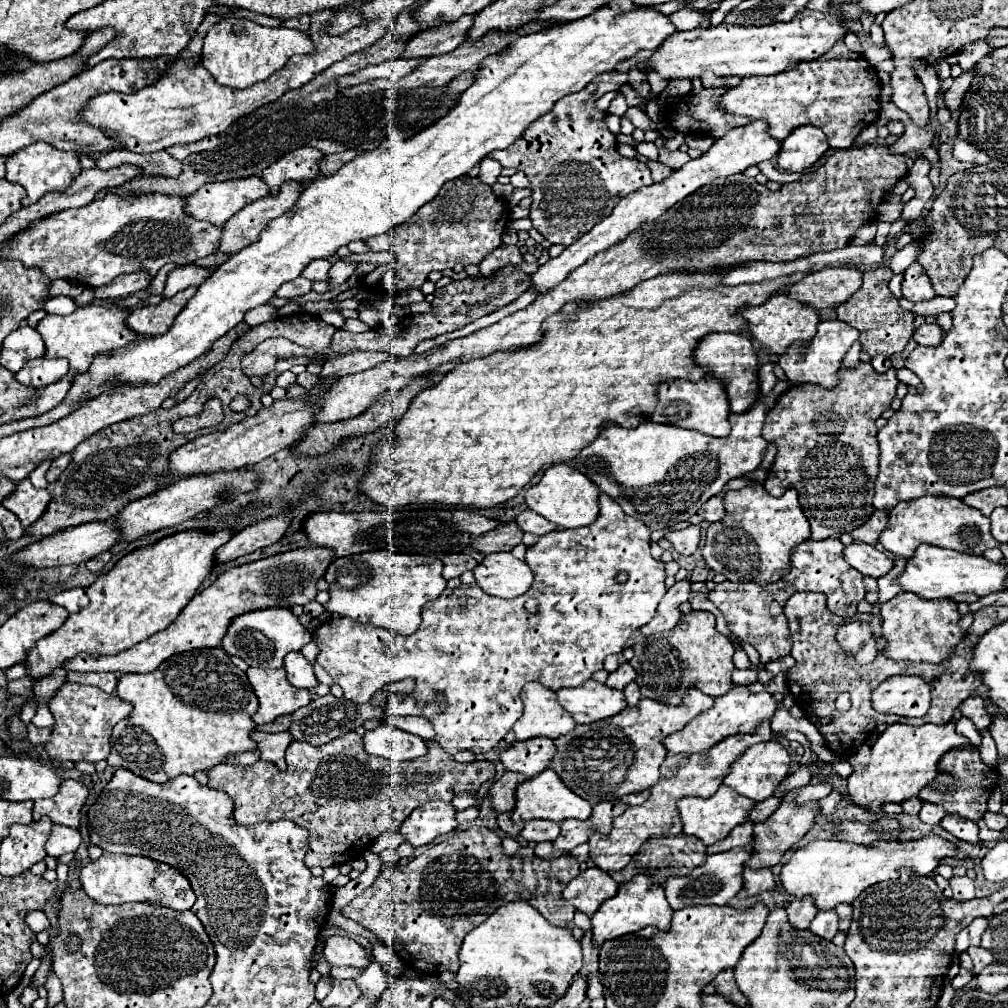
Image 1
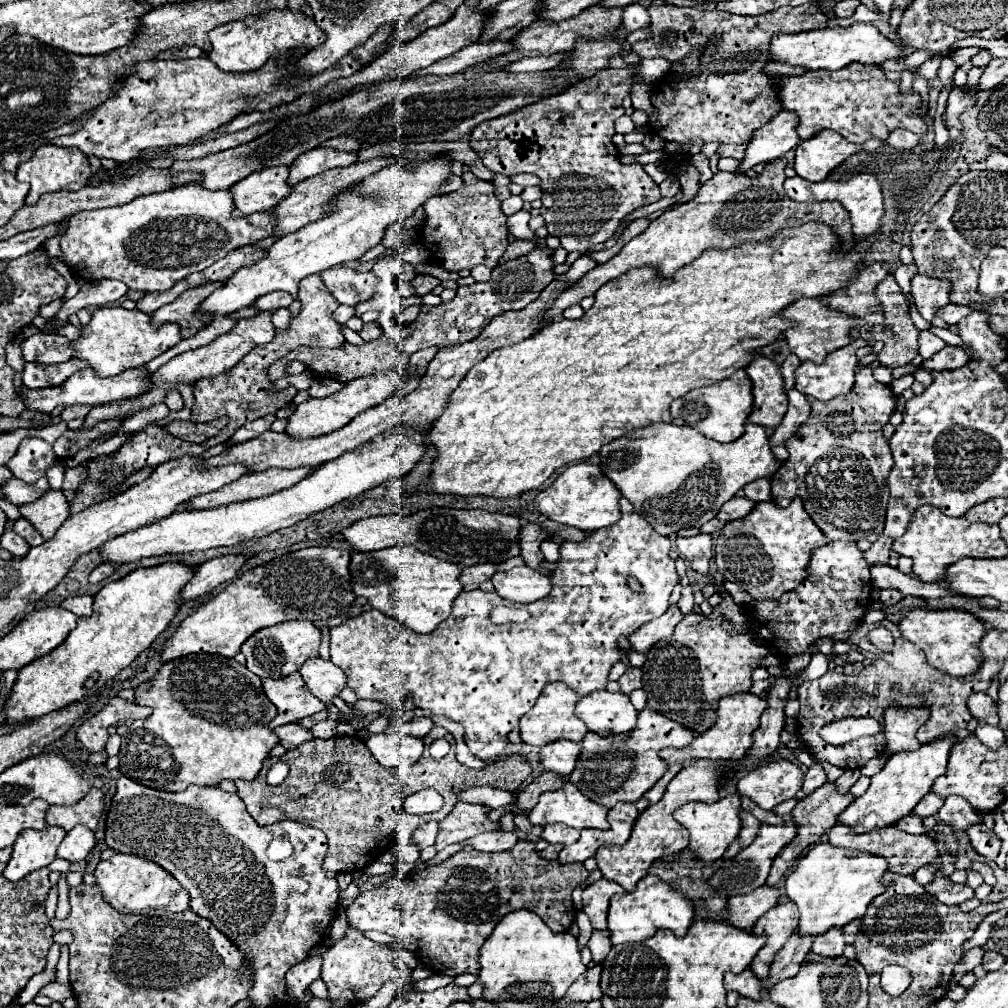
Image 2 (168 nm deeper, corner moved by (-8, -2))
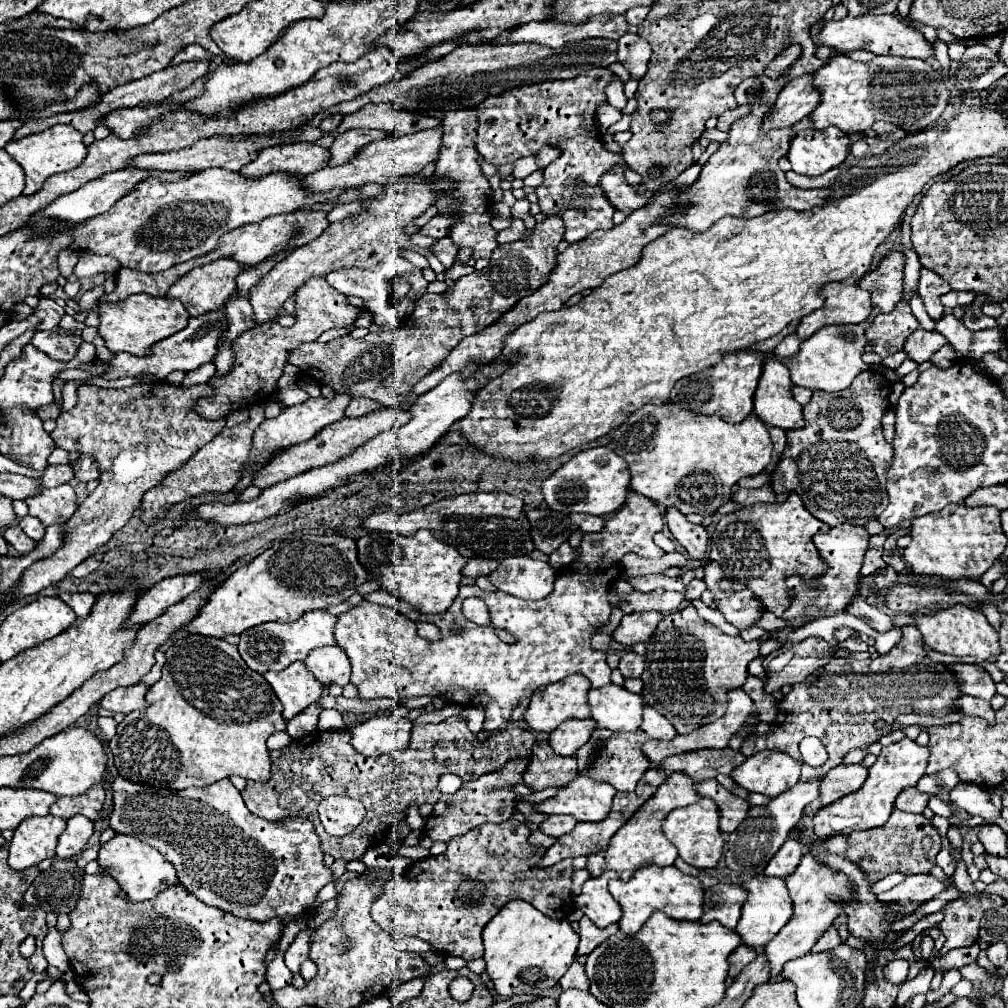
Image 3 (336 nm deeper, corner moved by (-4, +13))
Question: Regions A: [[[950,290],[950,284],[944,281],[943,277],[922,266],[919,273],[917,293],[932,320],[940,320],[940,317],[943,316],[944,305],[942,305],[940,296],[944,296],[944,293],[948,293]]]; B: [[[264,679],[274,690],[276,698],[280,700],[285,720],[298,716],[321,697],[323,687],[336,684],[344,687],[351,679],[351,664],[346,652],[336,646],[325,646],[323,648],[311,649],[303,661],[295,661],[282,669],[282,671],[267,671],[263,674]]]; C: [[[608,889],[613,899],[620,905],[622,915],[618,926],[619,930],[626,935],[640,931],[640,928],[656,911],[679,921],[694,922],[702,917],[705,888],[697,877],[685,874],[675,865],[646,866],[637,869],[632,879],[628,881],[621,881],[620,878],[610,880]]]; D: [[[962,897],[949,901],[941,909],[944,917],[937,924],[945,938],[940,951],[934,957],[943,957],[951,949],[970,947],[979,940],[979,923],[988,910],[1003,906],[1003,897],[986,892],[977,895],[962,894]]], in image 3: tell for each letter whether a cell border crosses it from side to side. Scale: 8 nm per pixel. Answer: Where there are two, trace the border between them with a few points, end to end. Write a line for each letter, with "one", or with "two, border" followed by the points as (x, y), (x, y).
A: one
B: two, border (303, 661), (305, 668), (323, 686)
C: one
D: one

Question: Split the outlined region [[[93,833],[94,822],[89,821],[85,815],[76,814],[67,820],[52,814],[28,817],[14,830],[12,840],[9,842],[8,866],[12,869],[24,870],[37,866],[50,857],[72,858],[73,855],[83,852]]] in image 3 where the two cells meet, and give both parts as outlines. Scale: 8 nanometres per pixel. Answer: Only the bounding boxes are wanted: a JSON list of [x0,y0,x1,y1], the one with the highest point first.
[[8,814,67,870],[55,814,94,858]]

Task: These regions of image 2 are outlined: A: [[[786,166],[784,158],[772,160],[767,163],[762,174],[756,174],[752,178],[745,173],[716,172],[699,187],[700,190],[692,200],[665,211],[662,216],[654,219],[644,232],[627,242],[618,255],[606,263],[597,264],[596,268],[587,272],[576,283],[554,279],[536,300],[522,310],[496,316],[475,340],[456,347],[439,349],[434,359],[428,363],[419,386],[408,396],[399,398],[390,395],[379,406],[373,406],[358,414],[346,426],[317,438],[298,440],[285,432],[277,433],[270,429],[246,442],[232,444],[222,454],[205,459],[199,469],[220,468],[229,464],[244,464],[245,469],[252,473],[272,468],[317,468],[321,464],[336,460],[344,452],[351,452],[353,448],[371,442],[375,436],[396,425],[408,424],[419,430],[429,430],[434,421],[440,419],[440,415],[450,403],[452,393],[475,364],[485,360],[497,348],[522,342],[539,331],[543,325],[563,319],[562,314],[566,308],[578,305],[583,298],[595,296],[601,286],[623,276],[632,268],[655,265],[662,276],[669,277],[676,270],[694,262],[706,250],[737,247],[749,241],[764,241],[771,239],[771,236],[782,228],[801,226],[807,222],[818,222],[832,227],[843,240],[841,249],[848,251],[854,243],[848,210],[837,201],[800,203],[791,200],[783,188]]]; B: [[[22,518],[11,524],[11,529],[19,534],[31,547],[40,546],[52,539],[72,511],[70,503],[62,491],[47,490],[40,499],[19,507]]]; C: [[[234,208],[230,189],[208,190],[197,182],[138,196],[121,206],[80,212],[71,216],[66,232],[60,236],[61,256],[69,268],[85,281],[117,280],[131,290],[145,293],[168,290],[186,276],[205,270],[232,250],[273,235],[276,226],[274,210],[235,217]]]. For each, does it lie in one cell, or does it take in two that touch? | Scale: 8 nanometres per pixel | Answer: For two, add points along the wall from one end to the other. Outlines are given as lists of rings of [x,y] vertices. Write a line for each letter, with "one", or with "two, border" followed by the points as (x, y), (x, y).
A: two, border (573, 284), (562, 291), (554, 300), (544, 317), (545, 323)
B: two, border (22, 517), (33, 526), (43, 537), (44, 541)
C: one

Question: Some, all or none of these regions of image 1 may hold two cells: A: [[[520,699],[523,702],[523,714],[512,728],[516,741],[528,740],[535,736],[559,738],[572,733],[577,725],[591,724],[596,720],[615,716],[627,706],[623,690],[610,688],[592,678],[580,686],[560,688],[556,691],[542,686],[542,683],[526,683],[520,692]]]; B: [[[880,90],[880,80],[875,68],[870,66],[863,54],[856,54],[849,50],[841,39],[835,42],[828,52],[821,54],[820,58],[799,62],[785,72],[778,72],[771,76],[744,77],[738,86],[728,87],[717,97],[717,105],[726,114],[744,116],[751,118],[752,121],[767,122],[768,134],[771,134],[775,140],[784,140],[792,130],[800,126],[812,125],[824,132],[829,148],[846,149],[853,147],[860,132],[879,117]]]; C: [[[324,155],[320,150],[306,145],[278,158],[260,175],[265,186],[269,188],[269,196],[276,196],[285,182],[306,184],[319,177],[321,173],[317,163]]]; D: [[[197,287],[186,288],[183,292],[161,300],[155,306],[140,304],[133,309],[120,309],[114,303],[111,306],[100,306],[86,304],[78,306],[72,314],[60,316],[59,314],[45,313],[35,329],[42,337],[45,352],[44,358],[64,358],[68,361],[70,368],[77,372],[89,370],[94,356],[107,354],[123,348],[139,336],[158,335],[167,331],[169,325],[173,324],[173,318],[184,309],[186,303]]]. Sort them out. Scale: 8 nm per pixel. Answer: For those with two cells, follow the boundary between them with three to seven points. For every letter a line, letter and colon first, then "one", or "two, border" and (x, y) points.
A: two, border (555, 691), (555, 699), (576, 725)
B: one
C: one
D: two, border (130, 310), (126, 318), (126, 326), (138, 336)

